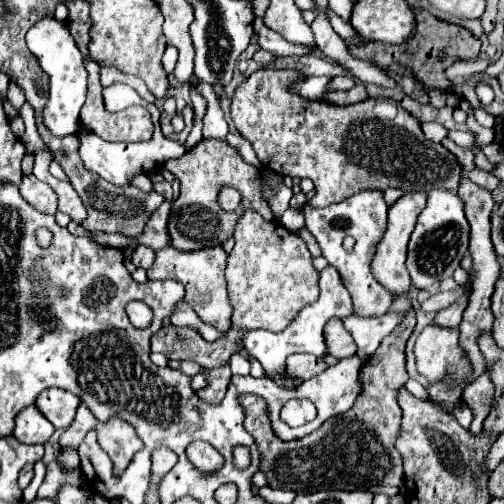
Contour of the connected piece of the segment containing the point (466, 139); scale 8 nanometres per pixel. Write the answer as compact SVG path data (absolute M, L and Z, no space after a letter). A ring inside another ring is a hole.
M450 131L448 137L462 147L474 147L474 135L470 131Z

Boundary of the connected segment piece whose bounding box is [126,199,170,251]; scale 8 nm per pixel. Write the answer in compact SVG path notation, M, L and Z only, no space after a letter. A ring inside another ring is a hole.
M166 199L160 209L156 209L148 223L144 225L144 231L136 237L132 237L132 241L128 243L126 249L134 249L136 245L148 245L154 251L158 251L160 247L168 245L168 229L166 229L166 221L168 221L168 211L170 211L170 201Z

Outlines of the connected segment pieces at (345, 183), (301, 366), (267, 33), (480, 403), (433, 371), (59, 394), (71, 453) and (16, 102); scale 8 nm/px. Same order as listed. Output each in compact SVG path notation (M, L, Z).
M260 69L252 73L246 83L242 83L232 99L232 121L240 135L248 139L266 169L290 177L308 177L314 181L315 196L308 203L312 207L327 207L344 201L346 197L362 189L386 191L388 187L408 191L432 191L448 189L456 191L462 169L456 157L446 151L440 143L432 143L424 137L420 123L394 99L366 99L348 107L328 105L324 101L308 101L300 95L288 91L288 85L302 77L298 71L290 69Z
M290 355L288 357L288 367L290 367L290 375L298 377L302 381L316 377L318 373L322 373L328 365L324 363L324 359L314 357L314 355Z
M254 19L254 27L258 29L260 35L260 47L266 51L272 51L276 55L296 55L296 57L304 57L310 55L314 51L314 47L308 45L300 45L300 43L288 43L284 37L280 37L276 31L268 29L264 25L262 19Z
M486 369L484 375L478 377L472 385L468 385L462 393L464 403L468 403L474 415L468 431L482 431L482 423L492 409L492 397L494 397L494 383L490 379L490 371Z
M430 323L416 339L414 347L416 367L428 383L444 381L446 375L452 381L462 381L470 373L468 359L458 345L458 331L448 327L436 327Z
M46 389L36 399L36 407L56 429L66 429L74 421L78 403L80 399L64 389Z
M62 449L60 455L56 457L56 461L60 461L62 469L67 470L73 470L80 465L80 458L76 449Z
M10 83L10 87L8 87L8 101L14 105L14 109L20 113L20 109L22 109L22 105L24 105L24 91L16 85L16 83Z

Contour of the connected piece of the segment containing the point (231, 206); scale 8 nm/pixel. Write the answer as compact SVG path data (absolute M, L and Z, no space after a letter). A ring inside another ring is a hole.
M224 185L224 187L220 187L218 203L220 203L220 207L224 207L224 211L228 211L228 213L230 213L230 211L236 211L236 209L240 207L242 197L240 197L240 193L238 193L236 189L232 189L232 187Z

